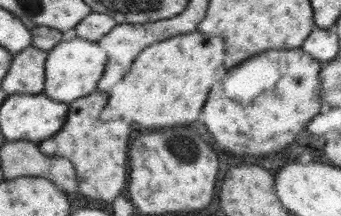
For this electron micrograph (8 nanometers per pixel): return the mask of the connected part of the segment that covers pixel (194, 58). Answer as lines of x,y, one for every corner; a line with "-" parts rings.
202,33
178,35
146,47
136,57
124,79
110,89
106,109
100,113
102,121
124,119
150,129
196,121
210,87
226,75
222,65
224,49
226,45
220,37
208,39

